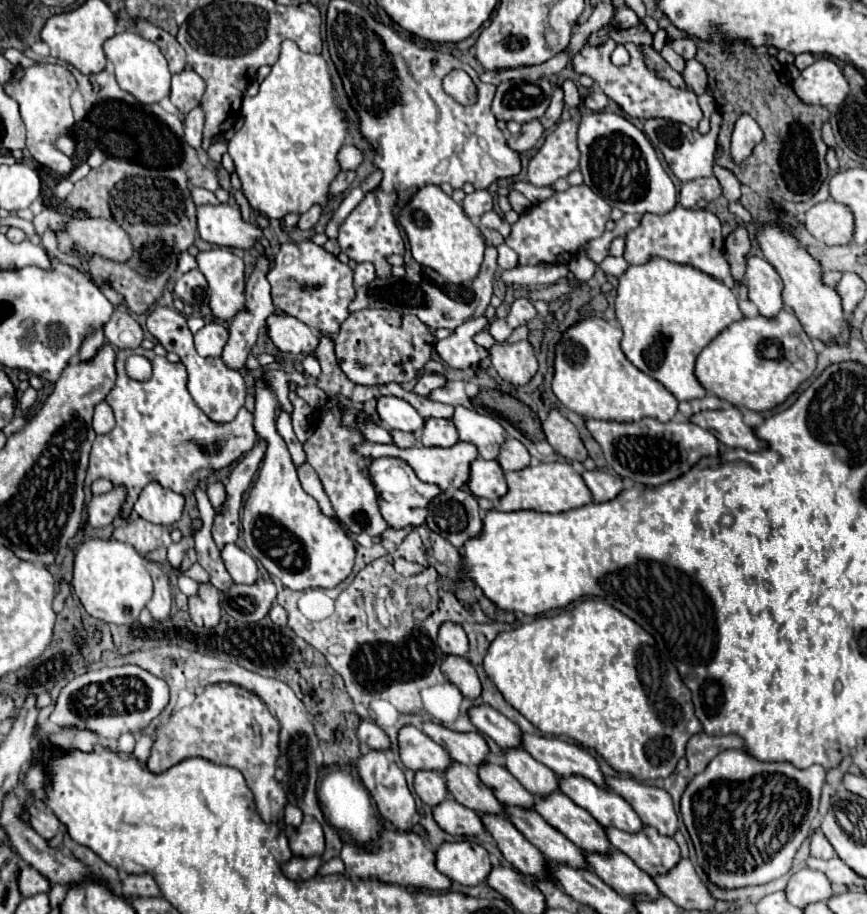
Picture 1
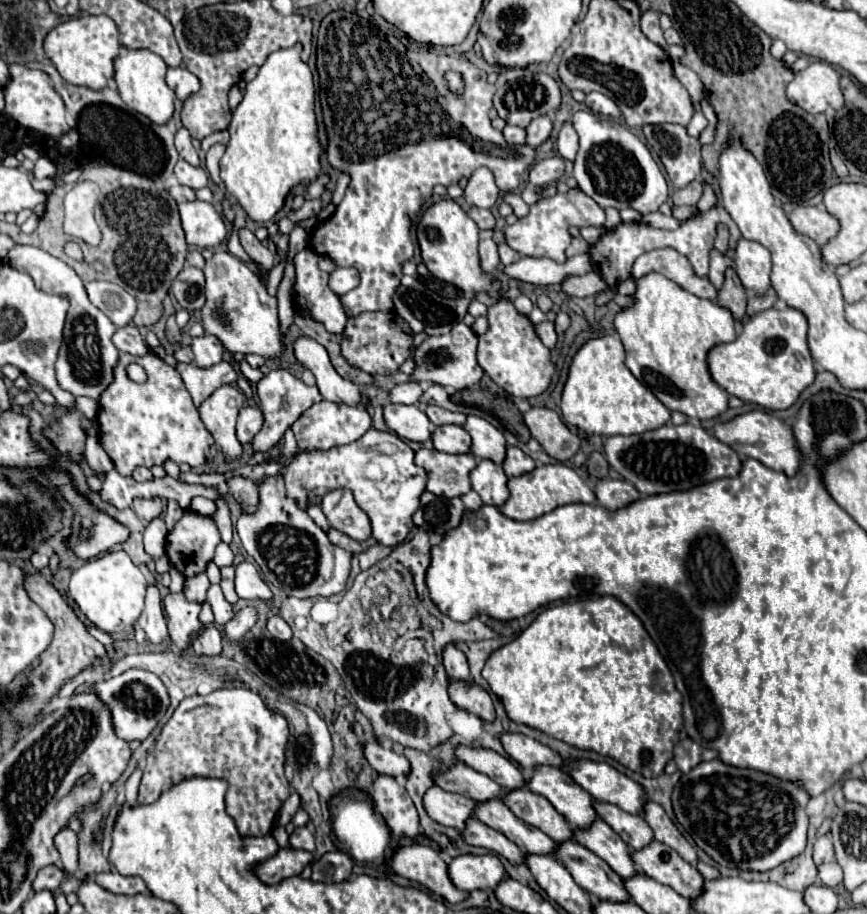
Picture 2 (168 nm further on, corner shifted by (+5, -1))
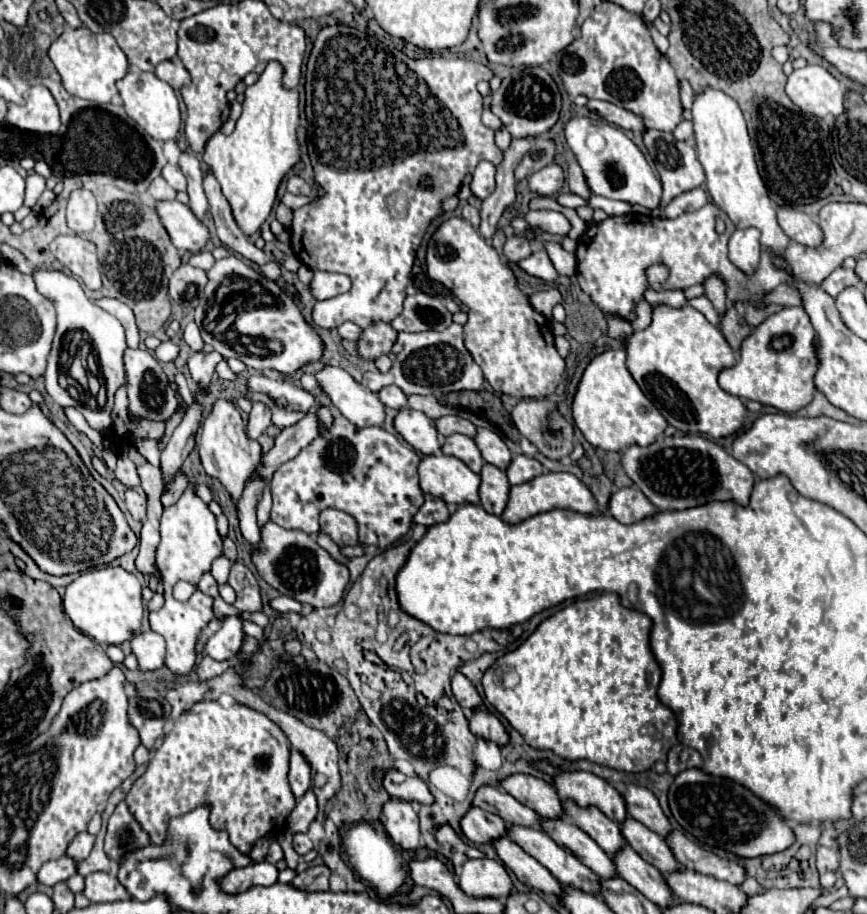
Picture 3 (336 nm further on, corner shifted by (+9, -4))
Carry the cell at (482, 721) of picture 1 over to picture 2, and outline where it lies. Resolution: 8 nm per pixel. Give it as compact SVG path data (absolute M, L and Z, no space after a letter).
M501 733L499 741L503 745L503 749L507 751L507 755L517 761L523 769L531 769L535 765L551 765L551 767L559 767L561 757L551 751L549 747L541 745L539 741L525 737L521 733Z

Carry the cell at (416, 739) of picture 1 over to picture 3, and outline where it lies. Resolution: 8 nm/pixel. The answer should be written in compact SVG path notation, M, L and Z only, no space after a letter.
M483 786L477 790L473 806L479 806L491 814L499 814L507 824L519 824L527 828L541 828L543 818L531 808L517 802L511 794L501 792L495 786Z

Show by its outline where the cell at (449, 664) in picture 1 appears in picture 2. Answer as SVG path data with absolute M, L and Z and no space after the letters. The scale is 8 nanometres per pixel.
M449 681L447 691L449 691L449 697L451 697L451 701L455 705L459 705L459 707L471 711L471 713L475 713L481 719L489 719L489 721L495 719L495 709L493 709L491 697L477 683L473 683L473 685L461 685L461 681Z

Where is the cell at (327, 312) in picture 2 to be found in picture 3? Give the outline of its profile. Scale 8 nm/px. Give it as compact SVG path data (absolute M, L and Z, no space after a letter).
M341 324L337 330L339 330L339 336L345 340L359 340L363 332L363 328L359 328L357 324Z

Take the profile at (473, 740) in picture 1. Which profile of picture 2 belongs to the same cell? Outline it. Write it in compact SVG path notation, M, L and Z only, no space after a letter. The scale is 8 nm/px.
M455 745L455 757L469 767L473 767L479 773L485 773L487 777L493 777L501 787L515 789L523 787L525 779L521 769L511 763L507 757L495 753L487 747L475 747L475 745Z

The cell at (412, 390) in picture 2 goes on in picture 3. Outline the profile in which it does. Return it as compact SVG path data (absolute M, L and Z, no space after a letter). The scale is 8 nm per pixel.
M385 386L379 390L379 400L387 406L387 408L403 408L407 406L407 396L401 392L401 388L397 386Z

